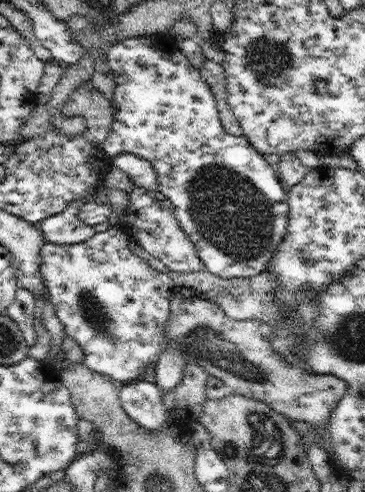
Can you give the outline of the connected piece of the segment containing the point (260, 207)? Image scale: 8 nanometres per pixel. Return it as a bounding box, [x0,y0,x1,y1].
[101,32,289,278]

